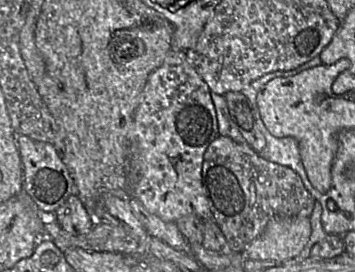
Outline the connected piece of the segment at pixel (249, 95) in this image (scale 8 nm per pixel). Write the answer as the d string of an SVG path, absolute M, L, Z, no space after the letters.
M249 86L245 91L224 94L223 113L231 126L244 137L246 144L259 153L265 147L265 127L256 101L256 91Z

